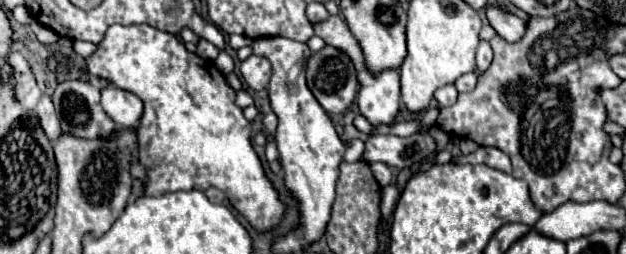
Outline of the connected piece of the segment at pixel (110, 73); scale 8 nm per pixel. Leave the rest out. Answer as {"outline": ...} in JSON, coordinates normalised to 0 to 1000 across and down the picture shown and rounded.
{"outline":[[[181,94],[181,102],[171,118],[168,150],[155,173],[155,197],[152,197],[142,228],[136,228],[136,252],[139,252],[139,276],[142,276],[145,299],[158,299],[158,307],[184,331],[187,346],[203,354],[203,362],[222,378],[225,402],[232,409],[232,441],[228,441],[225,480],[222,480],[222,496],[219,496],[222,638],[225,638],[225,654],[228,654],[232,677],[235,677],[235,709],[228,717],[228,764],[232,764],[232,772],[257,772],[257,764],[264,764],[264,756],[283,756],[283,748],[331,748],[334,732],[343,732],[343,740],[350,740],[353,756],[363,764],[366,795],[369,795],[369,803],[398,866],[398,882],[407,890],[411,906],[430,906],[433,890],[439,890],[439,882],[446,874],[446,858],[449,858],[452,835],[455,835],[455,811],[446,795],[442,748],[436,740],[436,724],[433,724],[430,701],[423,693],[420,654],[417,654],[417,638],[414,638],[414,622],[411,622],[411,606],[407,606],[407,591],[404,591],[404,575],[401,575],[401,488],[398,488],[398,472],[388,457],[388,433],[375,409],[375,354],[363,331],[359,299],[343,268],[343,252],[340,252],[337,236],[324,236],[321,220],[302,205],[302,197],[292,181],[292,165],[283,157],[280,134],[251,118],[251,110],[235,102],[235,94],[212,94],[212,102]]]}

